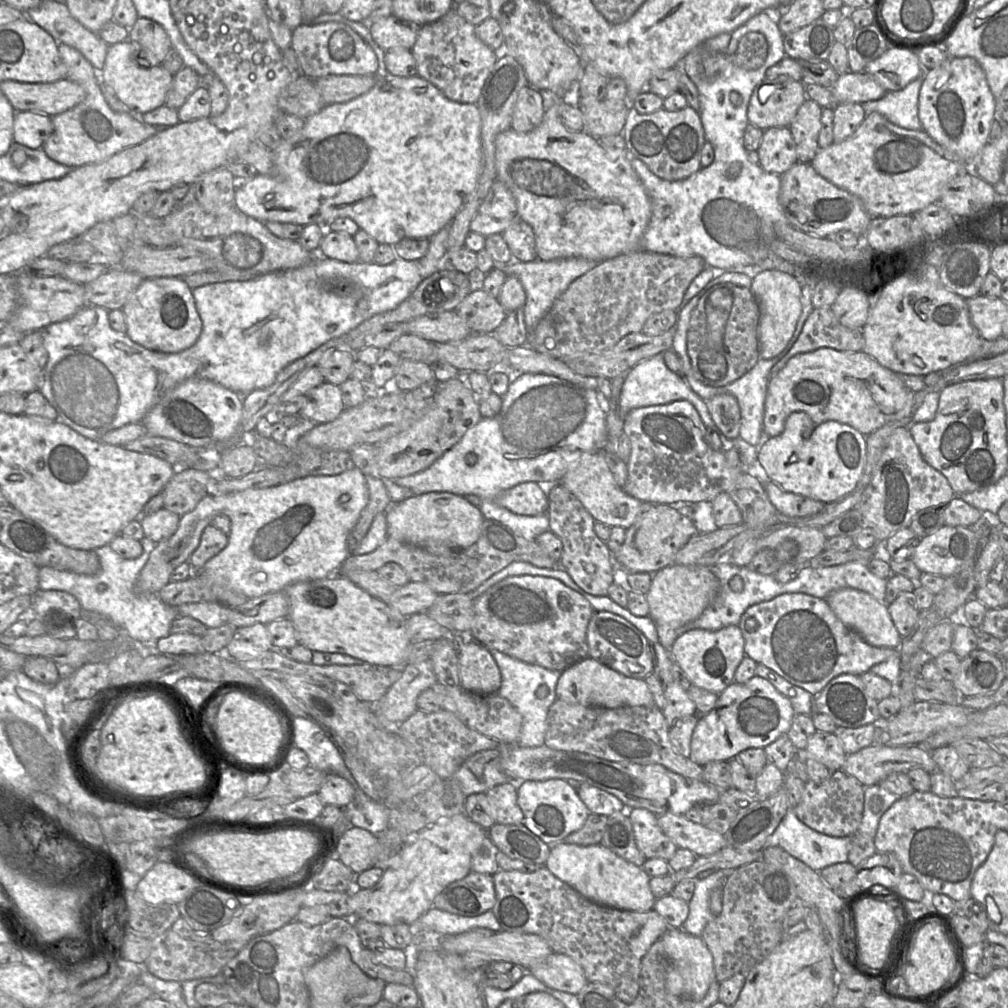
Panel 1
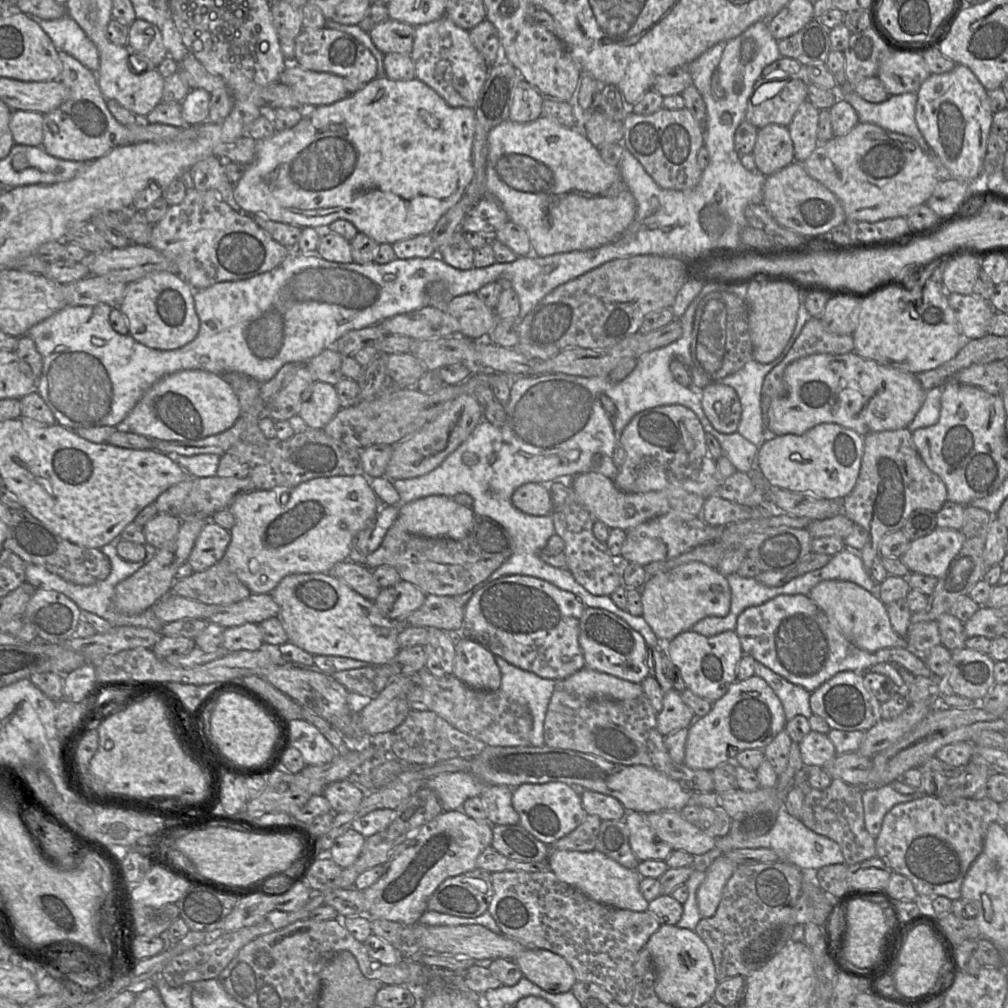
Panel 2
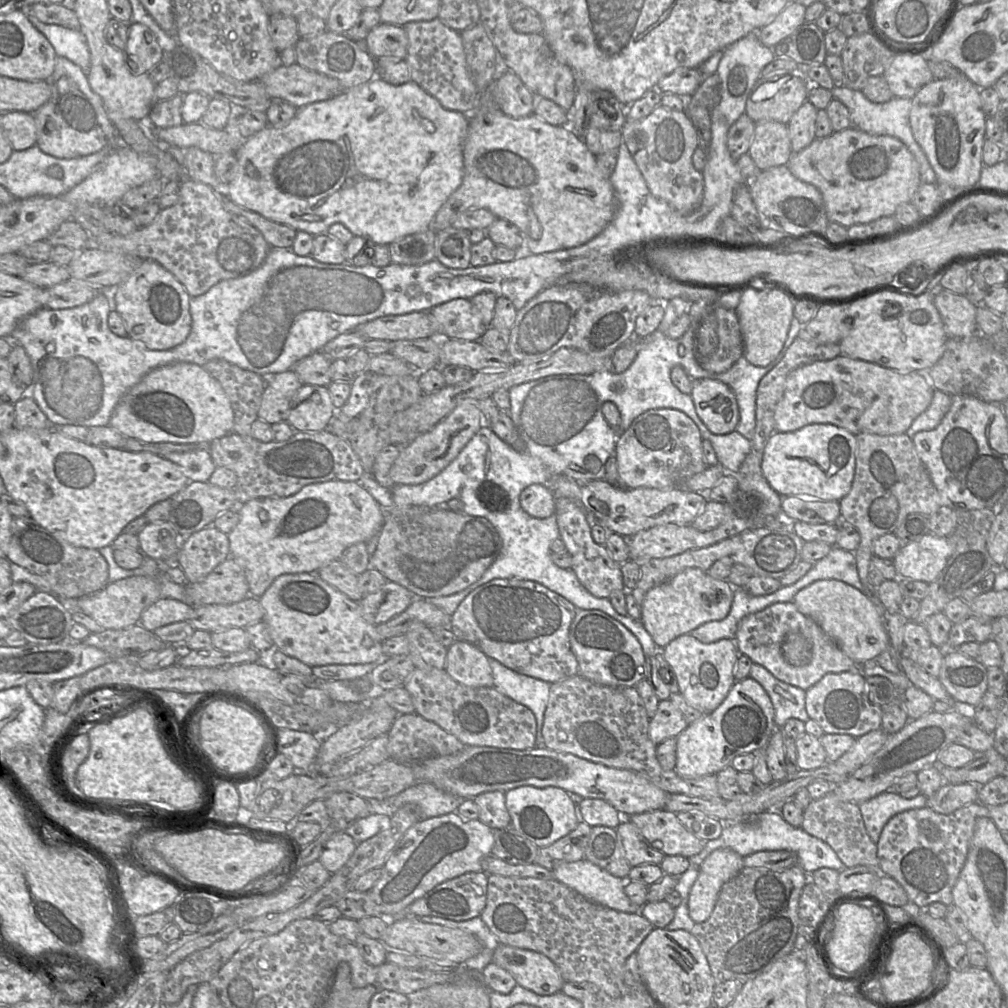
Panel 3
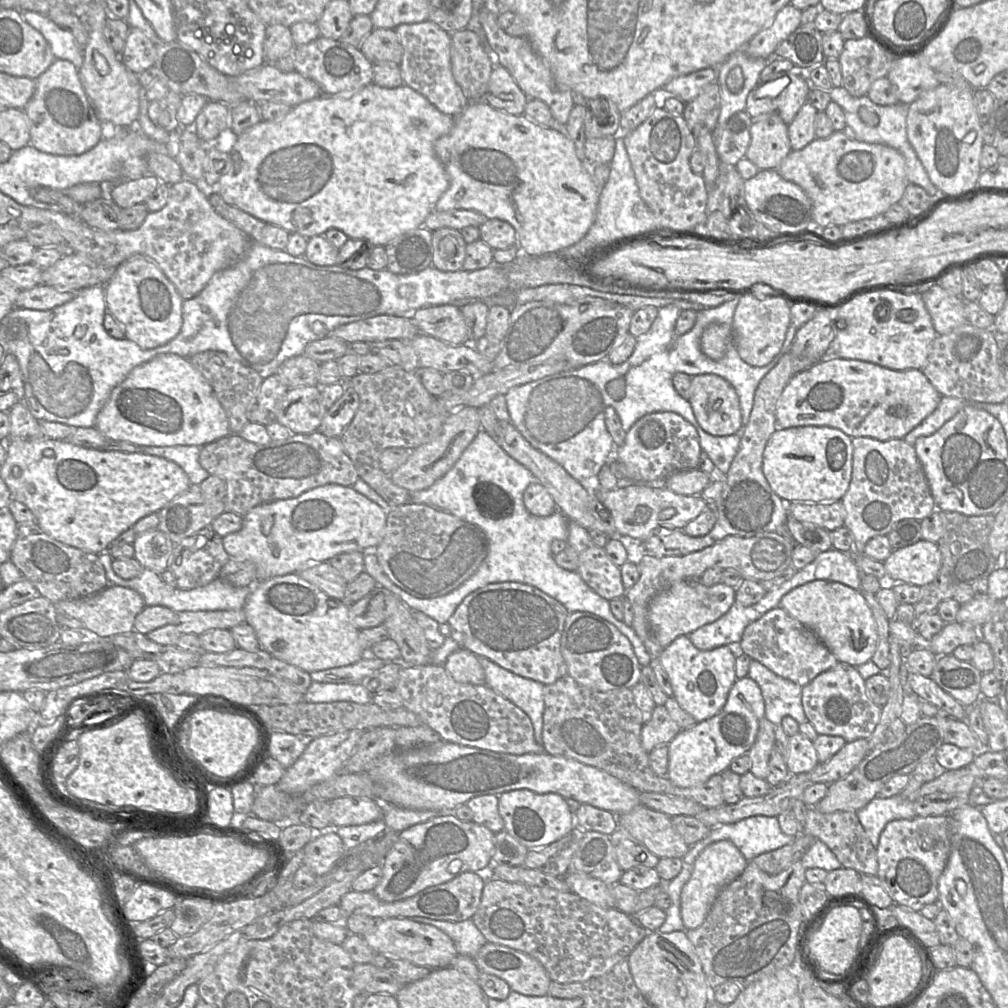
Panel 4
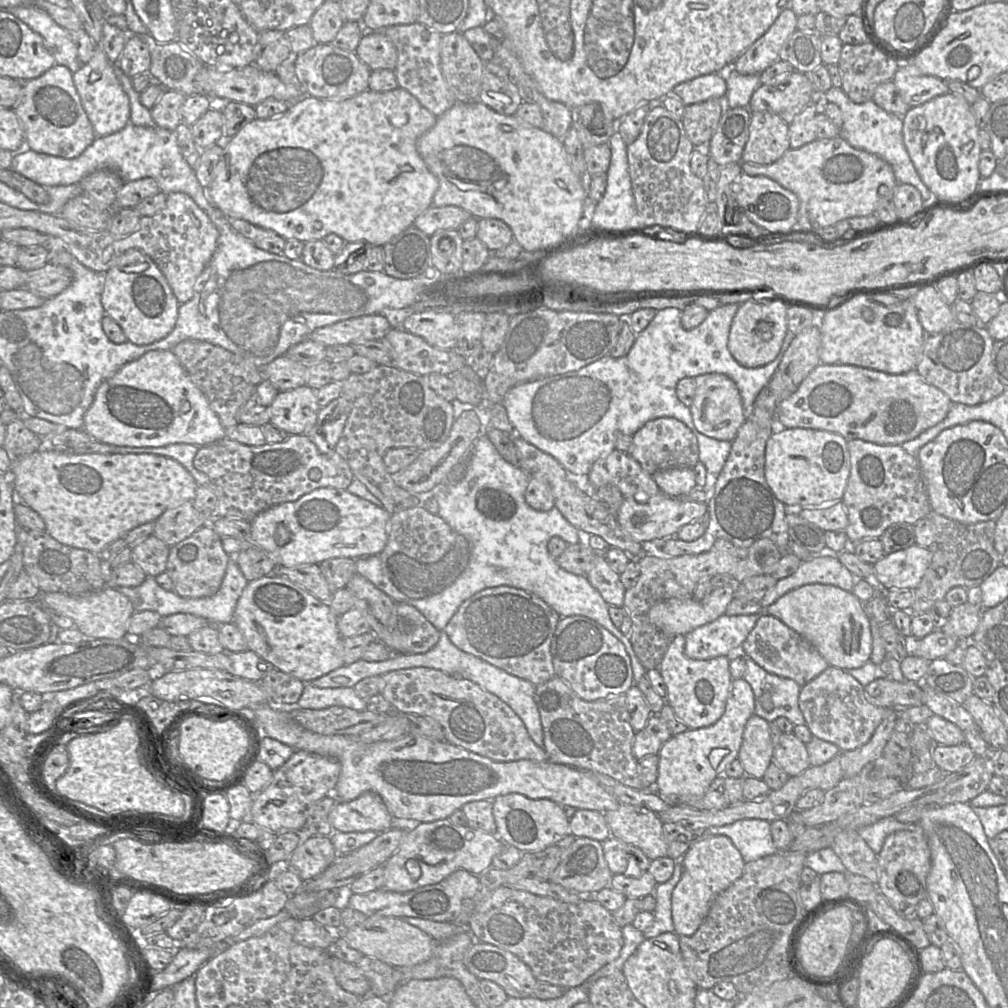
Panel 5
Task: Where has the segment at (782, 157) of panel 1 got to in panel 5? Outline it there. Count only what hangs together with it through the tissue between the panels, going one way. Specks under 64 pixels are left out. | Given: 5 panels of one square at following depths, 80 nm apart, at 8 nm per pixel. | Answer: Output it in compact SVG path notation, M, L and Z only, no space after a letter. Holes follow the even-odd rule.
M768 111L751 112L742 162L768 165L779 160L789 149L789 125L781 117Z

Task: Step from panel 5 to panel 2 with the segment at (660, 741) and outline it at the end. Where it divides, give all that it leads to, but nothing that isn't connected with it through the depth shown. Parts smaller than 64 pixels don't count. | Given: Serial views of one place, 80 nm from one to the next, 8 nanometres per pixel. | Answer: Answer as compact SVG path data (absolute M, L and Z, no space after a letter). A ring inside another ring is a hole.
M671 688L664 693L663 707L657 714L657 730L663 736L688 728L695 719L694 712L683 702L680 692Z

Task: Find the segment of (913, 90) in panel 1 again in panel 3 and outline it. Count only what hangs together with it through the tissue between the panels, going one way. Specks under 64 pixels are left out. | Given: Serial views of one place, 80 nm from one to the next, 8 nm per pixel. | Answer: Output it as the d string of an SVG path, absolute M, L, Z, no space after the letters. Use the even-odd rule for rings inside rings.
M845 86L834 87L833 98L842 102L849 110L851 127L855 127L873 136L892 136L902 141L915 157L922 183L936 184L937 176L932 169L923 149L915 140L910 126L910 110L912 99L893 97L885 103L873 103L868 100L861 91L849 89Z

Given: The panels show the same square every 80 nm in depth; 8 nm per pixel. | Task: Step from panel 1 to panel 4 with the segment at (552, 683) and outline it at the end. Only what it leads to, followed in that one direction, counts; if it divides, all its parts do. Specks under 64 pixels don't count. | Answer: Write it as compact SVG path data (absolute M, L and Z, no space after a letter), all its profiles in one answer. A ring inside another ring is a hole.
M479 656L485 671L485 685L522 709L530 718L535 740L543 745L544 685L506 670L489 659Z

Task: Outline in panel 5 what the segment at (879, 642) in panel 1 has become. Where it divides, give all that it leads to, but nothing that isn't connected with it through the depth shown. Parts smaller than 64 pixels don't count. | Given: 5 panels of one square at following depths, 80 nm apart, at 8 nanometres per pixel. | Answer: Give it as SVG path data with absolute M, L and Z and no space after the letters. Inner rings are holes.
M807 584L793 589L765 609L765 613L781 620L789 628L797 632L828 662L829 666L841 669L860 668L868 661L872 652L872 636L870 619L861 602L851 591L828 584Z

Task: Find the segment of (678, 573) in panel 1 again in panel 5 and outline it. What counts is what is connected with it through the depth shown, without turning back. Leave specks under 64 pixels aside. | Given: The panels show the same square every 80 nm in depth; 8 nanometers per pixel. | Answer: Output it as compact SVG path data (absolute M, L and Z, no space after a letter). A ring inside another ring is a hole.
M724 586L713 589L701 601L695 601L692 597L670 598L653 605L649 610L649 619L670 639L686 635L723 615L734 592L731 587Z

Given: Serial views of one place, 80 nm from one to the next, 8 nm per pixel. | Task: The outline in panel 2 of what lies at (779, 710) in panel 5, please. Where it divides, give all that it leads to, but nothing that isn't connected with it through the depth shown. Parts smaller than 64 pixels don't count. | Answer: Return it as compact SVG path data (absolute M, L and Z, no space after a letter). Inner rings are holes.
M757 661L754 675L764 679L774 690L783 705L787 721L796 715L803 715L808 719L813 715L810 707L811 693L805 688L789 682Z

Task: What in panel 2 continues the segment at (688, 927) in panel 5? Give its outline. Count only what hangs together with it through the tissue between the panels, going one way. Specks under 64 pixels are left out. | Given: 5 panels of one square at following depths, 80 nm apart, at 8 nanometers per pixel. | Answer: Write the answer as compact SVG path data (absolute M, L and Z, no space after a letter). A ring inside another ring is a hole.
M724 855L717 857L709 865L705 879L697 891L697 904L702 918L712 917L716 913L723 888L737 866Z

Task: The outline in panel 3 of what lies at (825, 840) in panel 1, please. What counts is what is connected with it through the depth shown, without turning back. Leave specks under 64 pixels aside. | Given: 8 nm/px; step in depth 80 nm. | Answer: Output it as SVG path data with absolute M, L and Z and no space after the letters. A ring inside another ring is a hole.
M780 807L755 816L750 816L750 818L744 821L725 824L721 835L717 839L706 841L705 846L698 854L688 858L690 865L700 866L703 860L714 850L728 848L740 854L742 857L758 851L793 851L797 855L797 865L808 875L820 868L831 868L839 872L845 869L843 862L827 843L808 834L802 827L793 827L788 824L782 818L779 809Z

